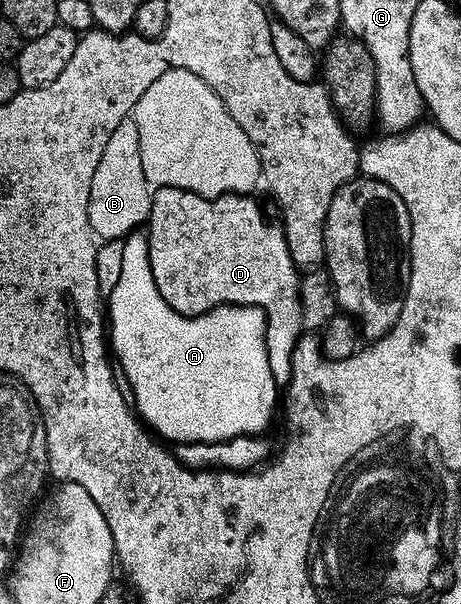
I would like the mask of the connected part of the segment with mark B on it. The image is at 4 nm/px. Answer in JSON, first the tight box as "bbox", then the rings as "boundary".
{"bbox":[89,116,152,240],"boundary":[[[128,116],[112,131],[100,163],[96,165],[89,192],[90,228],[101,240],[121,239],[149,220],[152,201],[152,189],[142,169],[138,127],[133,116]]]}

